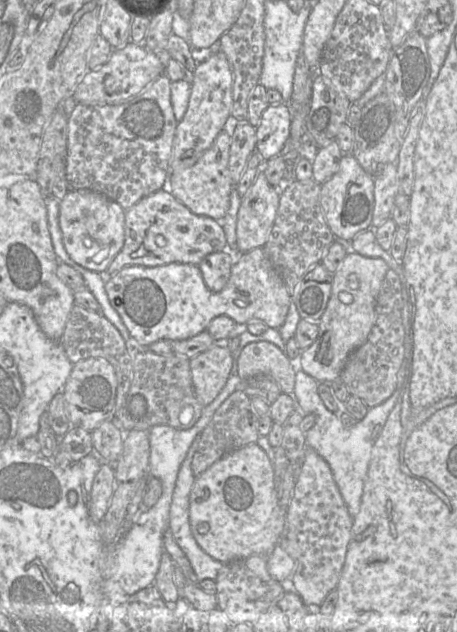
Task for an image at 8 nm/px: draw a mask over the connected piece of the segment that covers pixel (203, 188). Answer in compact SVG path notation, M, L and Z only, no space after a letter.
M226 128L218 134L212 146L201 155L194 165L180 171L172 171L169 174L167 188L196 215L221 220L229 209L233 187L228 169L230 144L230 128Z

